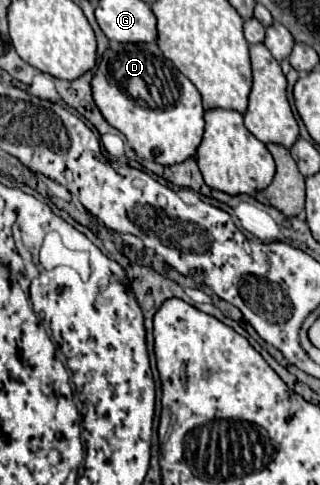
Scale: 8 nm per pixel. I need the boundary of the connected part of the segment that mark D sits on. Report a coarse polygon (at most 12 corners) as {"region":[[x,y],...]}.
{"region":[[109,41],[91,89],[139,157],[203,135],[201,95],[157,43]]}

